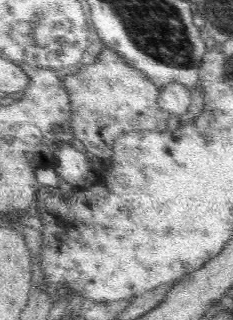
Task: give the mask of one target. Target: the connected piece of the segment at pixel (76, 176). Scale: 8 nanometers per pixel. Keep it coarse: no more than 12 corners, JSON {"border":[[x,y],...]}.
{"border":[[63,143],[54,152],[53,169],[73,188],[91,186],[95,174],[77,145]]}

